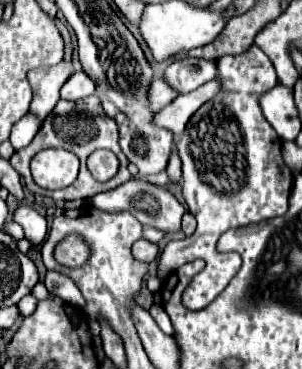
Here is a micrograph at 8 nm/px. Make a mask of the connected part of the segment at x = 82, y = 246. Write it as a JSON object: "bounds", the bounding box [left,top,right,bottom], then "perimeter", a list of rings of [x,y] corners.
{"bounds":[55,235,89,267],"perimeter":[[[69,235],[63,240],[63,243],[59,243],[59,247],[55,251],[55,257],[63,265],[79,267],[87,261],[89,247],[79,236]]]}

